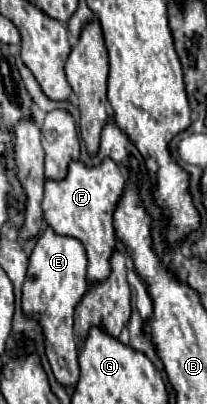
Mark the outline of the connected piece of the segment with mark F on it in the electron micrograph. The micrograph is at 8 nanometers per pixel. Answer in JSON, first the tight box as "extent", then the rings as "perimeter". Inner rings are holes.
{"extent":[44,158,126,282],"perimeter":[[[106,158],[98,166],[86,166],[80,160],[72,160],[68,164],[68,174],[62,180],[46,180],[44,184],[44,220],[54,228],[56,234],[78,238],[88,254],[88,282],[102,282],[110,274],[110,256],[116,248],[122,248],[116,240],[112,214],[124,192],[126,176],[122,168]]]}

